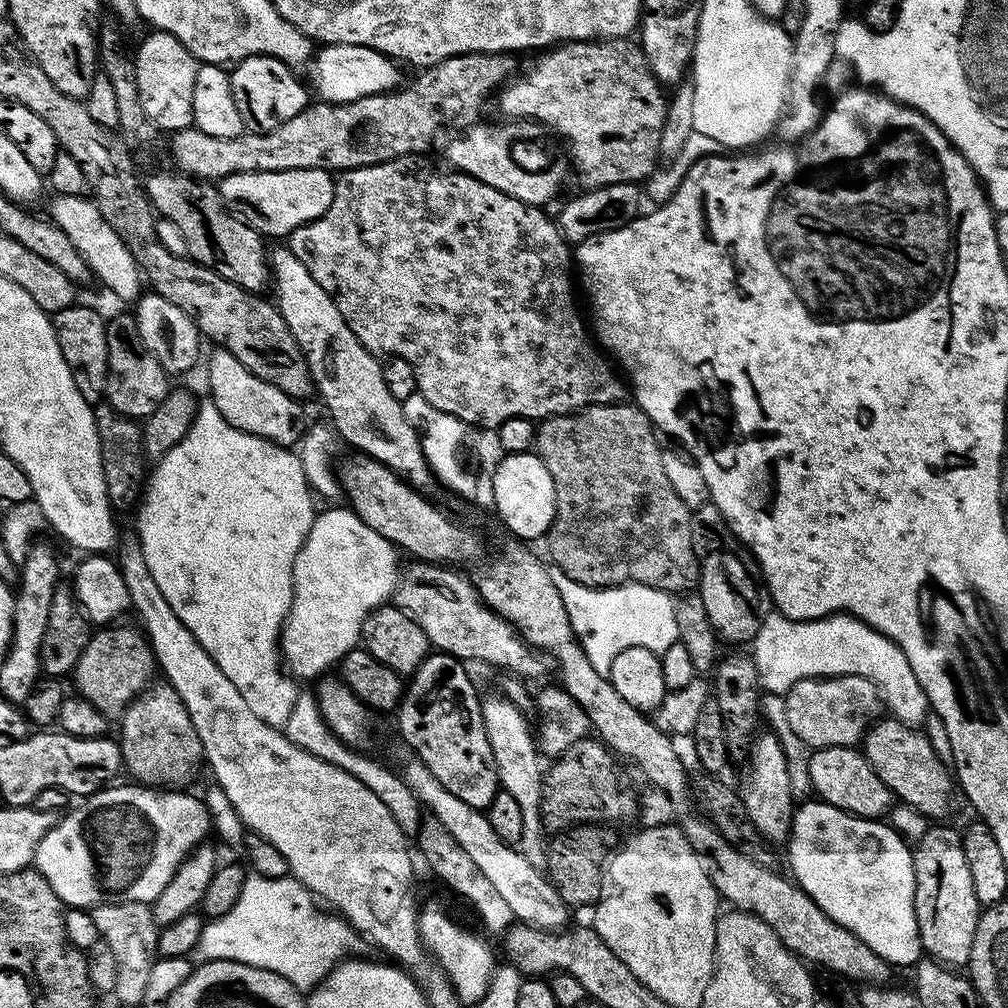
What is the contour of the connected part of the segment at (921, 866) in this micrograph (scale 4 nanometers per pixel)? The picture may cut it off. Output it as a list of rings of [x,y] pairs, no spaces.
[[[940,822],[925,827],[924,833],[915,841],[912,854],[914,910],[918,918],[921,949],[941,964],[964,966],[974,942],[974,930],[978,926],[982,905],[974,894],[974,877],[966,863],[966,850],[962,850],[962,835],[946,825]]]

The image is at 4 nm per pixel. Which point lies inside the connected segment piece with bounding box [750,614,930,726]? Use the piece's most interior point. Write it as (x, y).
(785, 651)

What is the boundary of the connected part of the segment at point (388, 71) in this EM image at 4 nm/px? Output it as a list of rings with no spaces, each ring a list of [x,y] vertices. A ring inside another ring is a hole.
[[[326,44],[310,61],[312,80],[321,101],[329,104],[349,104],[363,96],[390,92],[401,83],[397,61],[389,60],[378,50],[353,44]]]

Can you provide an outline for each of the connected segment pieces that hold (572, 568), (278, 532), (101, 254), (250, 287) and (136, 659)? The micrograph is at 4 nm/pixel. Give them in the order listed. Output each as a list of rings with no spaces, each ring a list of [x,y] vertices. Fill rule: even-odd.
[[[621,402],[619,404],[592,404],[588,408],[582,408],[579,412],[571,412],[565,416],[548,416],[544,420],[536,424],[536,438],[534,441],[534,451],[536,455],[542,458],[542,462],[546,462],[546,470],[550,470],[550,474],[554,478],[554,494],[556,495],[556,509],[554,510],[554,522],[548,527],[546,543],[548,543],[548,552],[552,555],[552,564],[562,570],[562,574],[566,574],[574,582],[578,582],[587,588],[616,588],[619,584],[645,584],[651,588],[657,588],[669,594],[687,594],[697,587],[700,583],[700,563],[694,554],[694,542],[690,539],[690,522],[692,521],[693,509],[686,506],[686,502],[682,502],[682,498],[678,498],[678,494],[674,494],[674,489],[670,487],[670,481],[666,479],[666,474],[662,471],[662,444],[656,441],[658,437],[657,429],[654,427],[650,417],[642,411],[635,402]]]
[[[204,402],[199,405],[196,420],[190,426],[186,436],[165,456],[161,457],[154,468],[156,469],[153,472],[151,469],[150,479],[147,481],[146,491],[143,493],[142,503],[139,505],[139,508],[141,507],[140,517],[137,518],[136,525],[134,525],[135,531],[140,537],[146,566],[150,566],[150,574],[154,574],[154,582],[158,582],[158,590],[162,590],[162,598],[166,598],[166,602],[170,602],[170,610],[174,610],[174,614],[178,614],[178,618],[182,618],[182,626],[186,626],[186,630],[190,630],[190,634],[194,634],[194,638],[198,638],[202,650],[206,650],[206,654],[210,654],[210,658],[214,658],[214,662],[218,662],[218,670],[222,670],[222,674],[226,674],[226,678],[230,678],[230,682],[234,682],[234,686],[238,686],[238,694],[242,694],[246,706],[250,706],[250,710],[254,710],[254,714],[258,714],[258,718],[262,718],[262,722],[284,730],[290,719],[290,714],[293,713],[294,702],[301,694],[301,689],[298,687],[297,681],[282,667],[280,632],[285,620],[288,619],[288,611],[292,605],[294,558],[304,544],[304,539],[314,519],[314,507],[312,508],[314,493],[308,487],[308,479],[304,477],[300,457],[292,448],[271,444],[268,440],[258,438],[254,434],[246,434],[242,430],[230,426],[230,422],[226,422],[226,418],[222,418],[222,414],[218,414],[218,406],[214,406],[211,402]]]
[[[53,195],[51,199],[50,219],[52,223],[57,224],[63,230],[66,238],[70,238],[70,242],[74,242],[74,248],[82,254],[82,258],[86,258],[93,277],[97,281],[100,279],[118,299],[135,301],[142,292],[140,289],[142,269],[132,257],[132,251],[122,242],[122,238],[118,238],[118,234],[114,234],[114,230],[110,230],[110,222],[106,222],[106,218],[102,218],[96,203],[87,195]]]
[[[179,171],[156,172],[152,177],[143,181],[145,192],[148,193],[148,200],[153,209],[163,219],[174,222],[178,230],[182,233],[182,238],[186,242],[188,256],[196,263],[214,270],[222,278],[234,282],[240,288],[245,288],[247,292],[263,293],[264,287],[270,284],[270,252],[264,244],[265,237],[261,236],[246,222],[242,222],[234,213],[228,211],[224,206],[224,199],[220,197],[220,189],[215,183],[206,180],[197,180],[194,176],[185,176]]]
[[[104,626],[93,631],[88,637],[88,644],[82,650],[82,658],[78,658],[74,669],[76,688],[80,699],[90,702],[94,710],[98,710],[109,722],[119,721],[124,712],[132,705],[132,699],[149,684],[153,683],[157,675],[158,665],[156,655],[152,652],[152,645],[139,627],[116,628],[120,626]]]

